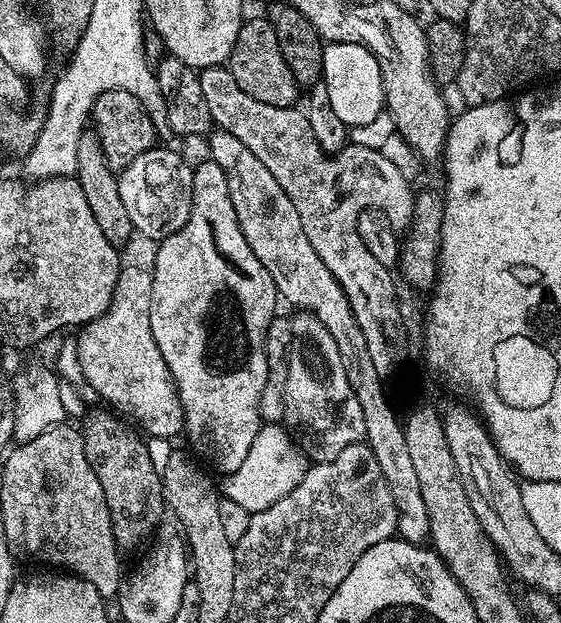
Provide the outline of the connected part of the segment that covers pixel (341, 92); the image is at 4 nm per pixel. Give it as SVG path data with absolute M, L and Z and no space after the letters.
M326 42L322 48L322 81L328 88L328 98L336 116L347 128L369 124L384 112L386 93L380 64L376 56L361 42Z

